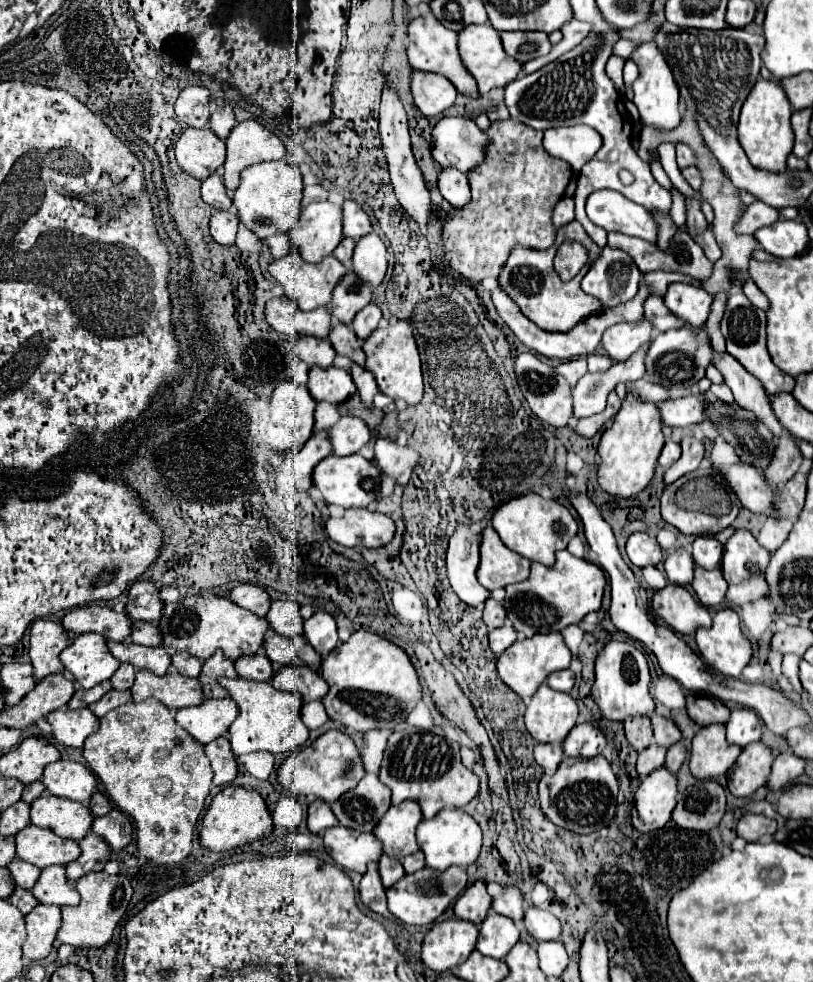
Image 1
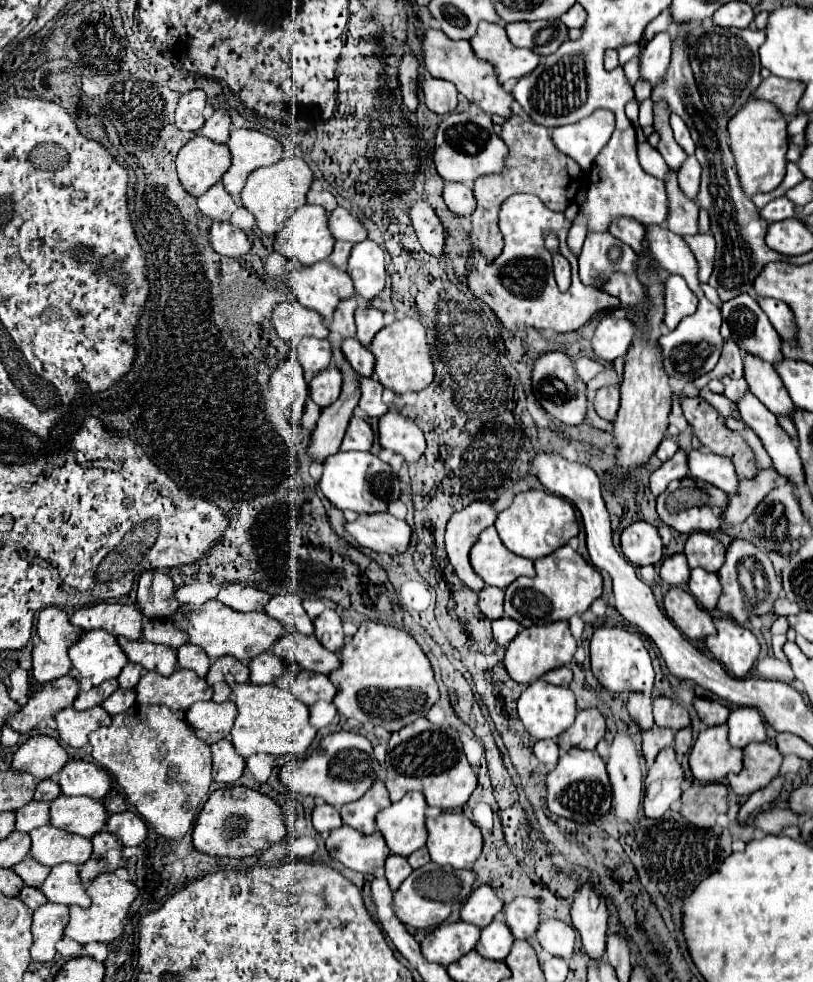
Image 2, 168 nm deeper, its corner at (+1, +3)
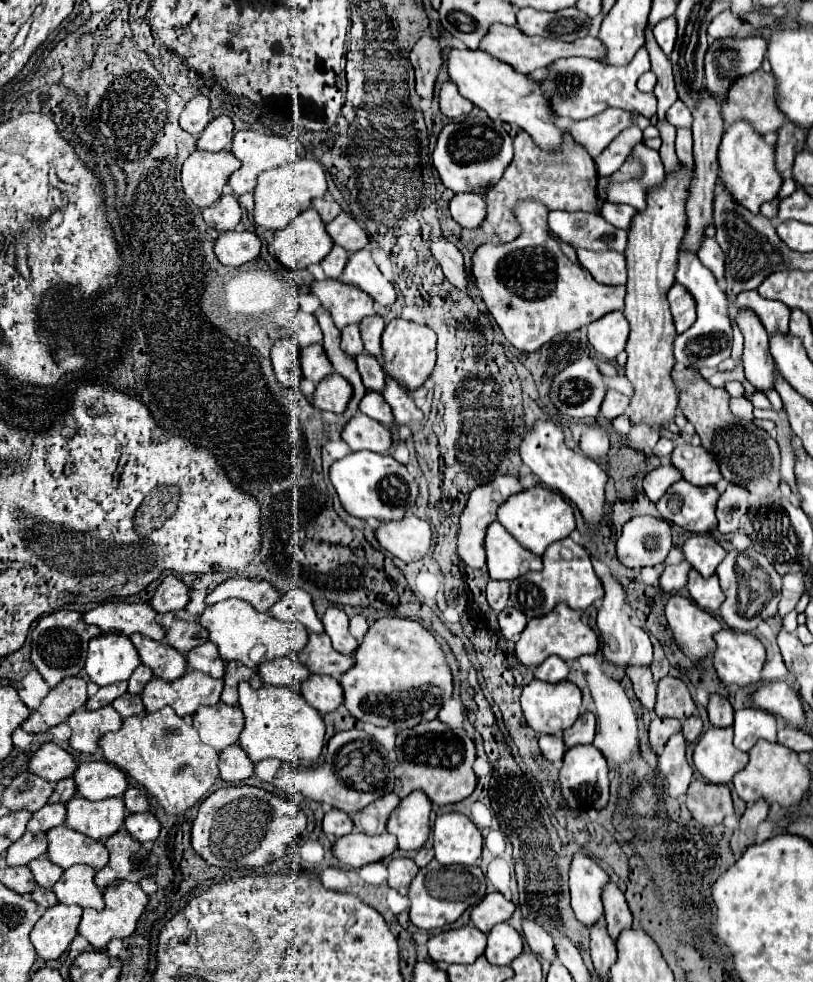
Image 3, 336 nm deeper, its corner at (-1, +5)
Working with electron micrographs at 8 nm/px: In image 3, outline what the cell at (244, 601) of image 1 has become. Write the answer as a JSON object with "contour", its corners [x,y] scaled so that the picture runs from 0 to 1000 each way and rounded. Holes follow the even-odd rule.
{"contour":[[[284,588],[274,594],[269,594],[252,610],[255,616],[264,616],[277,610],[299,610],[314,618],[314,622],[326,624],[331,622],[341,610],[343,604],[331,592],[319,592],[319,590],[301,590],[301,588]]]}

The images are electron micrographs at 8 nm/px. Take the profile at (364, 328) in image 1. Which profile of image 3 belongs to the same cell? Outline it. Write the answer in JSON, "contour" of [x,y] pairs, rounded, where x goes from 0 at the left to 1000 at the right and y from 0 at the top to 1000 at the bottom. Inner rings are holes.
{"contour":[[[456,321],[456,323],[446,325],[442,335],[444,335],[444,345],[449,349],[449,357],[456,359],[459,364],[469,366],[469,339],[474,335],[471,325],[466,321]]]}

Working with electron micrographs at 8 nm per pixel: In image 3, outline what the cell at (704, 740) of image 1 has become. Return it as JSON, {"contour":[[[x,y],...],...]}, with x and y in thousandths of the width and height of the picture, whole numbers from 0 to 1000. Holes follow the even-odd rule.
{"contour":[[[875,740],[862,748],[855,765],[852,777],[857,785],[875,797],[897,797],[904,787],[909,787],[921,775],[921,769],[902,759],[902,742]]]}

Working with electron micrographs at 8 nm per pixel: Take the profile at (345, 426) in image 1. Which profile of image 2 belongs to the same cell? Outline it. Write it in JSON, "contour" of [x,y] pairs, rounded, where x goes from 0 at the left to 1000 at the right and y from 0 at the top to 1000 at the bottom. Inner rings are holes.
{"contour":[[[432,425],[424,447],[419,451],[419,459],[454,459],[459,453],[459,439],[451,429],[442,425]]]}

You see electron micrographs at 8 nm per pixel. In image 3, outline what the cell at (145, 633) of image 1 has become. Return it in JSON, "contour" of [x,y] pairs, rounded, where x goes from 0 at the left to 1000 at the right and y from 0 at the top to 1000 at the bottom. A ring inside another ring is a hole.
{"contour":[[[210,622],[198,628],[198,636],[203,638],[205,653],[220,663],[232,665],[237,659],[250,657],[257,647],[255,641],[245,634],[245,628],[235,626],[232,622]]]}

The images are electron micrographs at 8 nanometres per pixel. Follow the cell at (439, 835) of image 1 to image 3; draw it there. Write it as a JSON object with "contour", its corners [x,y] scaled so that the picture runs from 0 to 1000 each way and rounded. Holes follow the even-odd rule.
{"contour":[[[545,828],[533,838],[533,865],[542,881],[584,881],[592,873],[592,846],[569,828]]]}

